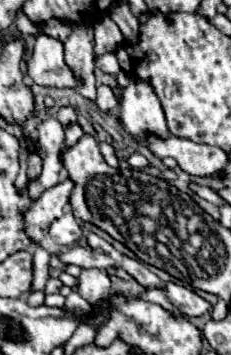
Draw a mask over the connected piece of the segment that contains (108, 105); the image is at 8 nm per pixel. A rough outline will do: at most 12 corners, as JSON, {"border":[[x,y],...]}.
{"border":[[108,86],[98,88],[96,106],[104,112],[116,108],[118,100]]}

